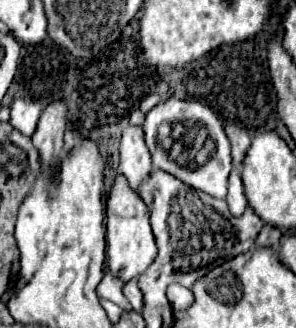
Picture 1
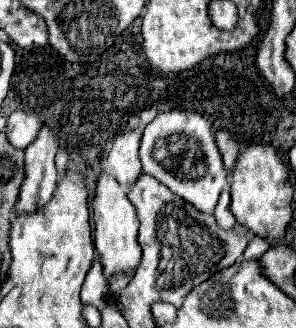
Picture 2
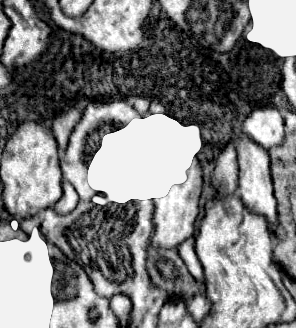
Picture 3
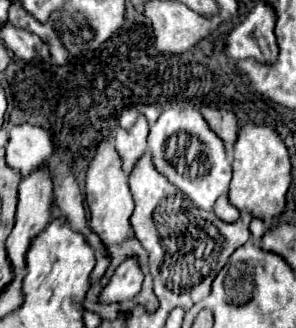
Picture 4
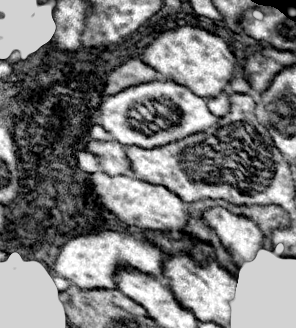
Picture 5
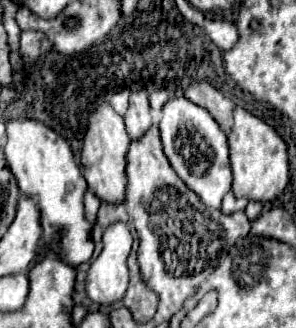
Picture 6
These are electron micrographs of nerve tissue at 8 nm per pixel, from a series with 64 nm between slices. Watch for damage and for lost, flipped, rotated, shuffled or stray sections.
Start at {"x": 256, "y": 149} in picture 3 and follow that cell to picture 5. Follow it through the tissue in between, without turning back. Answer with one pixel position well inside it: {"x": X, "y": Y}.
{"x": 160, "y": 302}

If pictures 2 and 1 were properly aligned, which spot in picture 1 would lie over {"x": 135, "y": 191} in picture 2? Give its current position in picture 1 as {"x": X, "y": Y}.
{"x": 143, "y": 180}

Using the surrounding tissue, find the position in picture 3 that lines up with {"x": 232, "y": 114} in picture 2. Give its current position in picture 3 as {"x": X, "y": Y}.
{"x": 58, "y": 99}

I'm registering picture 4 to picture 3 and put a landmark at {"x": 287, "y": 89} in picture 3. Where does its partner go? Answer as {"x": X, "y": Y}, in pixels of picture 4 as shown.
{"x": 3, "y": 103}

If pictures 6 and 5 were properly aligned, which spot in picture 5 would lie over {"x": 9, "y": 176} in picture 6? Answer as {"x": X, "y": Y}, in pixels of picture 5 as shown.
{"x": 108, "y": 296}

